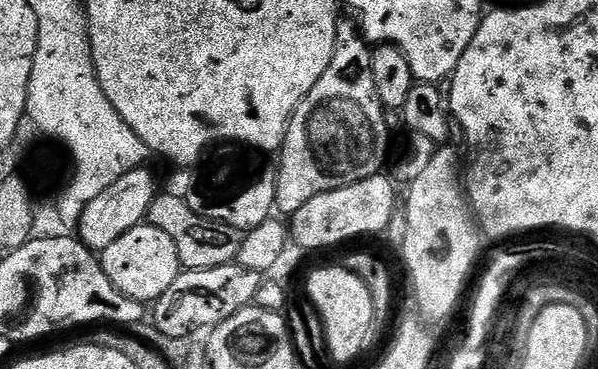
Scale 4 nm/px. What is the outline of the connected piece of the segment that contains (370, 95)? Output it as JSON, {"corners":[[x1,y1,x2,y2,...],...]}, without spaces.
{"corners":[[337,20,336,46,334,59,330,59,330,67,318,83,302,99,302,103,294,111,292,121,284,136,284,143,278,150,280,165,275,170,276,175,276,207,277,214,291,215,297,213,314,195,322,195,326,191,334,191,338,187,346,187,358,183,367,177,377,176,385,168,390,148,388,137,388,121,386,110,381,105,374,91,374,75,370,75,370,55,372,49,365,41,355,20]]}

